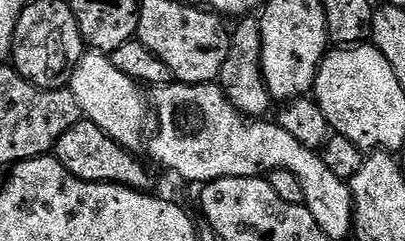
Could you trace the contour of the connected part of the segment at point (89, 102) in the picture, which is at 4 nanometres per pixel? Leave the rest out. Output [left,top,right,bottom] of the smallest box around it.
[71,50,151,149]

